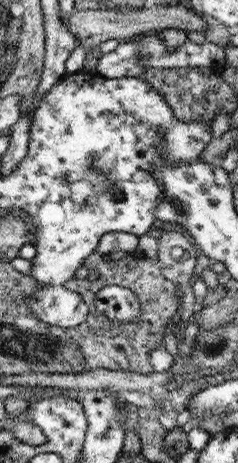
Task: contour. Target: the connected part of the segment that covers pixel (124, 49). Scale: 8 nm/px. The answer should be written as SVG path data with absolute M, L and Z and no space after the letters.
M122 41L114 51L98 57L97 73L104 78L138 78L145 70L140 63L140 41Z

